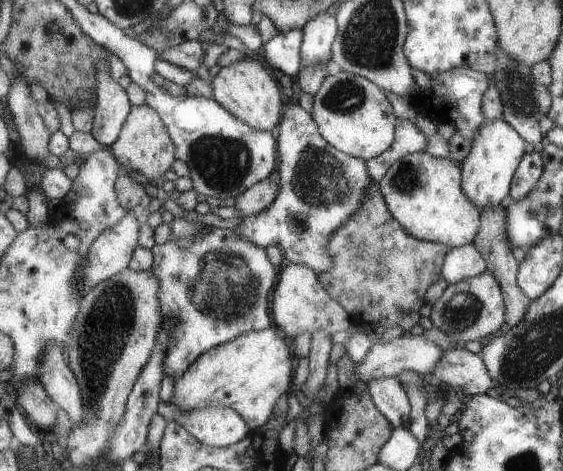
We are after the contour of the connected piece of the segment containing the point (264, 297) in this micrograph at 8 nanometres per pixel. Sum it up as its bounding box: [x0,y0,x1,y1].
[152,218,279,379]

